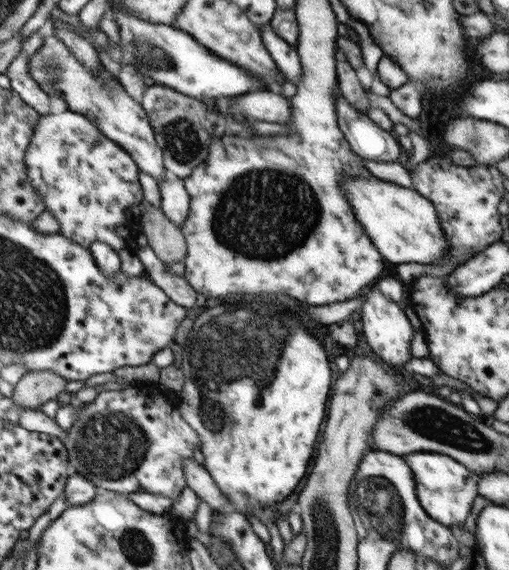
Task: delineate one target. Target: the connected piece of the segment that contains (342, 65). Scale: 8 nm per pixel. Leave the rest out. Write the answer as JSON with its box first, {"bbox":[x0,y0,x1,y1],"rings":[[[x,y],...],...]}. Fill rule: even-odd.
{"bbox":[336,42,370,113],"rings":[[[339,42],[336,44],[336,72],[338,75],[338,87],[342,96],[350,104],[362,113],[367,113],[370,108],[370,99],[366,94],[366,89],[356,76],[356,71],[351,67],[346,55],[339,48]]]}

